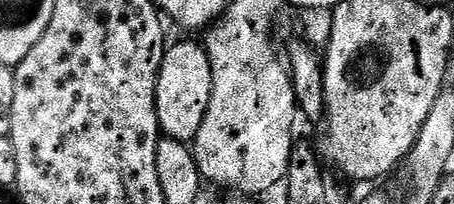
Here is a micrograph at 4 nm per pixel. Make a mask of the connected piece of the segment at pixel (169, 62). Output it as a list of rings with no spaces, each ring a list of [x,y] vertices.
[[[183,40],[172,48],[170,45],[163,53],[155,91],[157,118],[162,135],[184,142],[194,141],[209,110],[212,94],[213,70],[206,47],[202,43],[194,44],[191,40]]]

